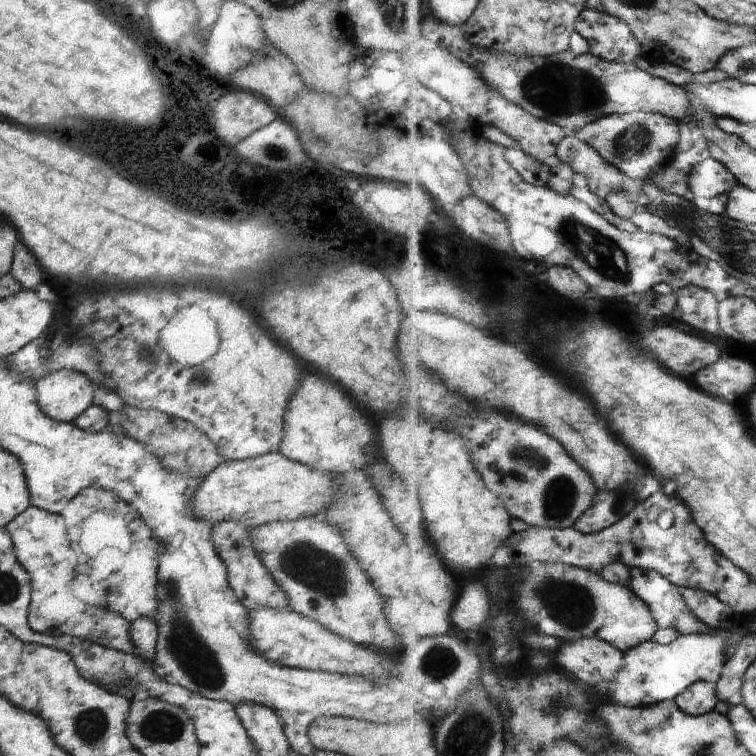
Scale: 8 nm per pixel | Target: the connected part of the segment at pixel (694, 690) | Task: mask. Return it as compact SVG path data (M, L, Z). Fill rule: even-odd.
M698 682L680 698L680 706L687 714L694 714L694 716L712 712L716 710L718 704L720 704L718 684L712 684L712 682Z

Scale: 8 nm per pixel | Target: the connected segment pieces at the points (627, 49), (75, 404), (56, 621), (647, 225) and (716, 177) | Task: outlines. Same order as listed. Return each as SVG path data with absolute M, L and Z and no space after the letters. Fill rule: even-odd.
M586 8L582 12L577 30L590 42L591 53L599 58L615 62L636 62L634 52L644 50L628 22L612 14L604 14L598 8Z
M68 369L56 370L36 384L37 406L53 420L73 423L92 405L94 389L84 374Z
M30 506L24 510L22 514L16 516L14 520L8 522L4 526L4 530L8 532L10 540L12 540L12 548L14 548L14 556L18 560L18 564L28 572L30 576L30 586L32 590L31 600L27 603L26 620L27 624L33 632L54 636L68 635L80 640L88 640L92 644L110 648L118 652L127 652L138 655L136 646L130 642L130 622L126 618L122 618L120 614L114 614L110 610L104 608L94 608L88 606L84 602L80 602L78 598L72 597L70 592L70 582L74 578L74 568L78 566L76 551L71 547L69 535L65 526L64 518L59 513L50 513L40 508Z
M606 200L606 218L610 218L610 222L614 222L618 228L622 230L630 230L630 232L636 232L638 228L640 230L646 230L646 232L658 232L658 234L664 234L664 236L670 236L674 240L678 240L682 246L688 246L690 244L690 236L686 232L682 232L680 228L674 228L670 226L664 218L652 214L646 210L646 214L636 214L634 218L630 220L624 220L620 218L618 214L614 214L614 210L610 208L608 200Z
M708 158L698 166L694 178L692 178L692 190L700 197L708 199L730 194L730 190L736 186L736 176L716 158Z

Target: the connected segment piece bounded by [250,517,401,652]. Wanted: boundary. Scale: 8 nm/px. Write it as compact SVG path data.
M314 517L270 522L250 530L250 540L260 562L286 592L293 612L322 624L352 644L379 652L392 650L396 642L401 642L388 624L386 598L378 596L368 582L336 526Z

